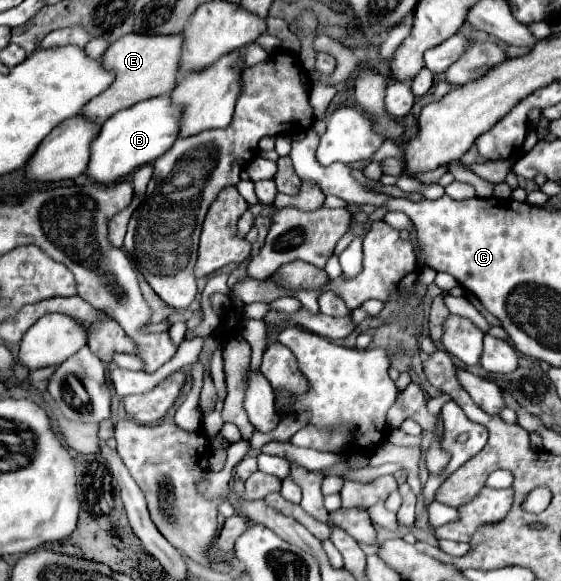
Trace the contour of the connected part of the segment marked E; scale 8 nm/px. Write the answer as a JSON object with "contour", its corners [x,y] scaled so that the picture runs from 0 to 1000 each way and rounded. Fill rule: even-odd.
{"contour":[[[226,59],[223,65],[212,65],[187,86],[180,100],[184,117],[201,120],[205,138],[187,158],[180,158],[159,179],[148,182],[144,200],[180,217],[194,200],[201,200],[212,189],[223,189],[273,165],[301,162],[316,145],[316,93],[319,90],[323,90],[323,62],[273,65],[273,62],[251,62],[251,59]]]}

